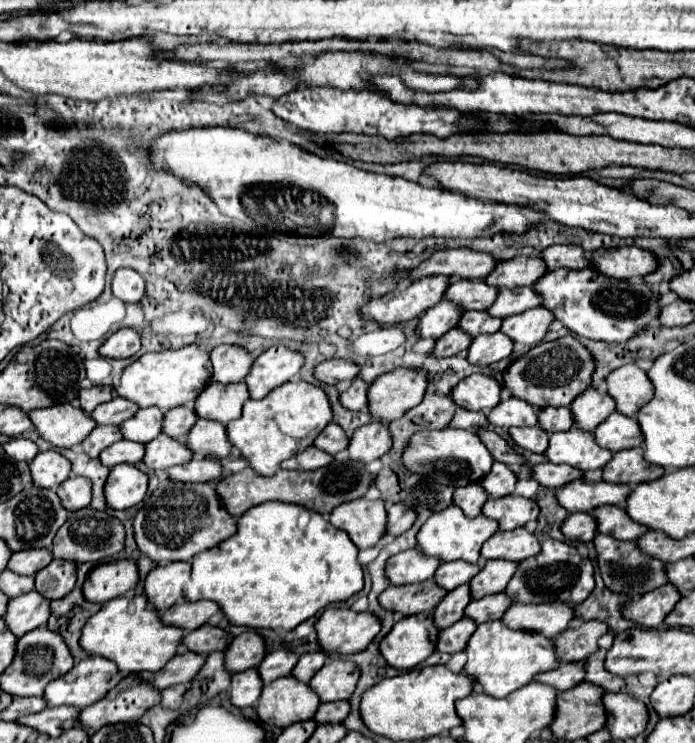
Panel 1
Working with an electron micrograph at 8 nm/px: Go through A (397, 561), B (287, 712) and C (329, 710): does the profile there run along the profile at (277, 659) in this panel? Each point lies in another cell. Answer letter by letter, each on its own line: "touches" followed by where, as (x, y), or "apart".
A: apart
B: touches (277, 678)
C: apart

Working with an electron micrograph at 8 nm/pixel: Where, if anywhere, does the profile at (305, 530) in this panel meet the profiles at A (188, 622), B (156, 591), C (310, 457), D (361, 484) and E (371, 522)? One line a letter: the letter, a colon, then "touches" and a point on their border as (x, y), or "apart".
A: touches (206, 599)
B: touches (189, 581)
C: apart
D: touches (267, 501)
E: touches (344, 531)

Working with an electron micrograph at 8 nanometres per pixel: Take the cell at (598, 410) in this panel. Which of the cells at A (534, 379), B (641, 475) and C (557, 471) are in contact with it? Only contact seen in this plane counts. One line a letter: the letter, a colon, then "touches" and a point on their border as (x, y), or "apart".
A: touches (579, 394)
B: apart
C: apart

